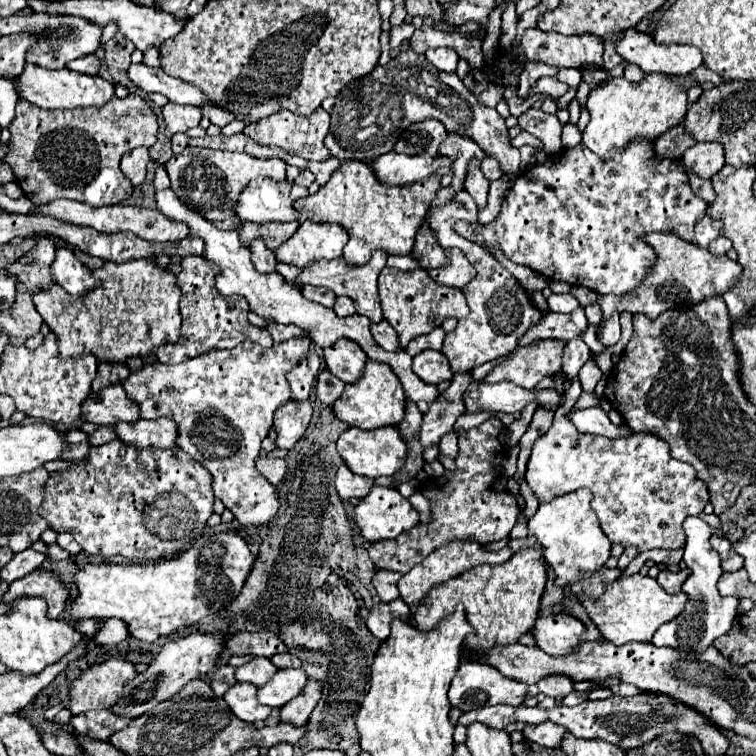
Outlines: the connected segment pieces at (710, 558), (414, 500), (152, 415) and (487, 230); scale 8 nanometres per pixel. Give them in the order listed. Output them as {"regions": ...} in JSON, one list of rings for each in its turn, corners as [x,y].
{"regions":[[[[697,516],[687,518],[683,524],[683,530],[687,536],[683,562],[691,570],[691,576],[685,580],[685,584],[681,588],[687,594],[687,604],[677,618],[659,626],[659,630],[653,636],[653,644],[655,646],[671,646],[671,648],[677,648],[683,652],[693,650],[693,652],[701,654],[715,642],[715,638],[727,634],[727,630],[731,628],[733,618],[737,614],[735,608],[737,608],[739,600],[731,598],[731,596],[723,598],[723,596],[719,596],[719,590],[717,590],[717,580],[723,574],[723,570],[719,564],[719,554],[715,554],[715,550],[711,548],[709,538],[711,535],[723,536],[722,530],[711,528]]],[[[415,492],[415,494],[409,498],[409,502],[411,502],[411,506],[413,506],[413,508],[419,512],[421,522],[425,522],[425,520],[429,518],[429,506],[427,506],[427,498],[423,498],[423,494]]],[[[291,338],[287,342],[275,342],[271,348],[263,348],[245,340],[231,350],[211,350],[177,366],[147,362],[121,382],[127,398],[139,406],[141,418],[155,420],[165,416],[177,424],[177,446],[209,470],[213,476],[211,488],[215,498],[219,498],[243,526],[267,524],[279,510],[275,486],[255,470],[255,460],[261,450],[261,440],[273,426],[275,410],[291,398],[291,388],[287,386],[285,374],[291,370],[291,366],[295,366],[295,362],[299,362],[299,358],[303,358],[303,354],[307,354],[309,344],[309,338]]],[[[635,138],[633,142],[629,142],[629,146],[625,148],[619,148],[619,150],[613,150],[609,152],[605,158],[593,154],[591,150],[587,150],[583,144],[581,146],[573,146],[573,148],[563,148],[561,152],[557,154],[551,154],[547,156],[543,162],[523,170],[515,184],[507,190],[503,202],[501,202],[501,210],[499,210],[499,216],[489,222],[489,224],[467,224],[467,222],[455,222],[455,232],[459,236],[463,236],[465,240],[471,240],[475,244],[481,244],[481,246],[487,246],[487,248],[495,248],[495,250],[501,250],[511,262],[515,264],[523,264],[539,274],[543,274],[545,278],[549,280],[561,280],[561,282],[567,282],[571,286],[585,286],[585,288],[591,288],[599,294],[625,294],[625,292],[631,292],[635,290],[635,286],[639,286],[639,280],[643,280],[647,276],[647,270],[651,270],[653,262],[655,262],[655,252],[643,244],[643,236],[645,234],[651,234],[651,232],[675,232],[679,234],[683,240],[689,240],[693,242],[693,228],[697,224],[699,218],[703,218],[707,212],[707,202],[701,200],[699,196],[695,196],[691,192],[691,186],[689,186],[689,178],[687,178],[687,172],[683,168],[681,162],[677,160],[667,160],[667,158],[657,158],[655,154],[655,146],[653,142],[647,142],[645,138]]]]}

